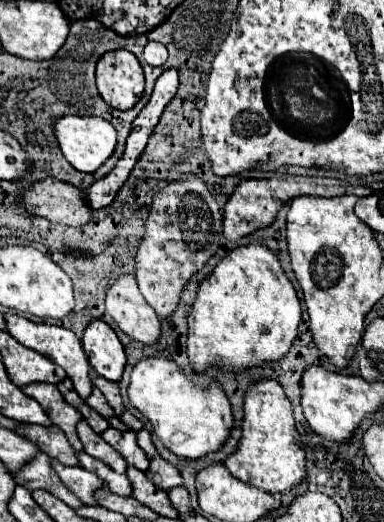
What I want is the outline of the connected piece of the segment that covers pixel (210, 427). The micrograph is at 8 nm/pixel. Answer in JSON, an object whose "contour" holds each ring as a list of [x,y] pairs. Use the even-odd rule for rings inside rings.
{"contour":[[[153,356],[133,366],[127,396],[131,406],[141,410],[153,424],[161,442],[181,458],[201,458],[207,452],[219,450],[233,426],[231,404],[217,380],[211,380],[207,386],[197,386],[171,358],[165,356]]]}

